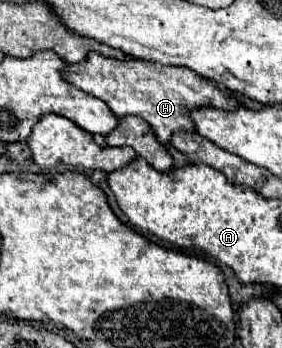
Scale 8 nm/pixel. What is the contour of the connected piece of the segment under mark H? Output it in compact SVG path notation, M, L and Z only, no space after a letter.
M92 53L88 55L86 63L68 65L64 77L70 79L70 83L78 89L102 99L116 117L142 117L156 131L156 137L162 145L170 145L172 135L178 131L196 131L192 109L216 107L222 111L234 111L236 107L242 107L238 99L228 97L212 81L196 75L188 67L170 67L146 61L120 61Z

